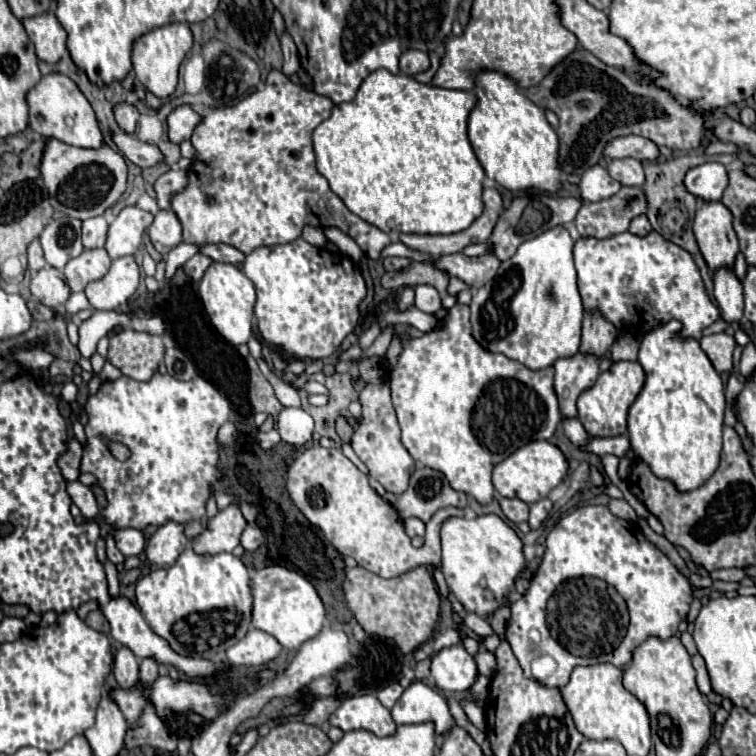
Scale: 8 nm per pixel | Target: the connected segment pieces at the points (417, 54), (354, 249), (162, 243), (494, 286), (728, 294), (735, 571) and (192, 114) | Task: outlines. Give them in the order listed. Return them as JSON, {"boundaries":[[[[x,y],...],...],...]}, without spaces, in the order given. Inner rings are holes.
{"boundaries":[[[[405,50],[399,58],[399,68],[405,74],[417,74],[429,68],[429,56],[421,50]]],[[[335,226],[323,228],[323,232],[325,232],[325,236],[327,236],[333,244],[337,244],[339,250],[341,250],[345,256],[349,256],[353,262],[359,262],[359,260],[363,258],[363,252],[359,250],[359,246],[357,246],[357,244],[353,242],[353,238],[349,238],[345,232],[337,230]]],[[[159,210],[155,214],[153,224],[149,226],[149,236],[153,246],[165,256],[171,248],[175,248],[181,238],[181,222],[173,210]]],[[[555,226],[539,234],[535,240],[523,242],[509,260],[501,262],[495,278],[473,294],[469,308],[473,338],[477,338],[477,344],[485,346],[485,350],[489,352],[505,354],[507,358],[521,362],[529,370],[543,370],[547,366],[553,366],[557,358],[571,358],[573,354],[577,354],[583,304],[577,290],[577,272],[573,266],[573,240],[567,228]]],[[[721,268],[713,276],[715,280],[715,300],[721,310],[721,318],[727,324],[739,324],[743,318],[743,286],[733,274],[733,270]]],[[[729,568],[729,570],[715,570],[711,574],[713,580],[725,580],[725,582],[741,582],[745,578],[745,572],[739,568]]],[[[187,104],[175,108],[169,118],[167,118],[167,124],[169,124],[169,140],[175,142],[175,144],[181,144],[183,140],[189,140],[195,126],[201,122],[201,116]]]]}

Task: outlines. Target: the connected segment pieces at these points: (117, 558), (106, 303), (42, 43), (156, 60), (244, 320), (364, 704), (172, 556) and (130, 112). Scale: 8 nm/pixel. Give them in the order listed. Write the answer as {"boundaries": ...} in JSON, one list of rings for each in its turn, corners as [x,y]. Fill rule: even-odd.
{"boundaries":[[[[111,534],[107,536],[107,558],[109,558],[113,564],[121,564],[121,562],[125,562],[125,556],[117,550],[117,546],[115,546]]],[[[123,256],[113,260],[109,272],[101,280],[91,282],[85,288],[85,294],[93,308],[117,310],[135,294],[137,284],[139,284],[139,266],[135,264],[133,256]]],[[[45,12],[41,16],[25,18],[23,26],[35,44],[39,60],[47,64],[57,64],[63,54],[67,54],[67,34],[63,26],[57,22],[53,12]]],[[[187,22],[167,24],[167,26],[155,28],[143,36],[139,36],[133,42],[133,50],[131,50],[131,62],[133,62],[133,70],[135,70],[137,80],[149,92],[153,92],[157,98],[169,98],[177,86],[179,64],[183,62],[185,54],[191,50],[191,46],[193,46],[193,34],[189,30]]],[[[213,262],[201,280],[199,294],[209,314],[209,320],[217,328],[217,332],[233,346],[247,344],[247,340],[253,336],[253,306],[255,306],[253,282],[237,266]]],[[[371,694],[343,698],[339,708],[329,716],[329,724],[339,726],[343,732],[367,730],[375,736],[389,736],[397,728],[391,712]]],[[[165,522],[165,526],[159,526],[157,532],[149,538],[145,554],[155,568],[167,568],[185,548],[185,528],[179,522]]],[[[127,102],[115,104],[113,114],[115,114],[115,120],[121,126],[121,130],[125,130],[127,134],[135,132],[135,126],[137,126],[137,120],[139,120],[139,110],[133,104],[127,104]]]]}

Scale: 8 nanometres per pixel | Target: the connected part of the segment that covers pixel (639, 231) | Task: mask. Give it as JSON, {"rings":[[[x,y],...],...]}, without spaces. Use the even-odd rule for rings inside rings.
{"rings":[[[641,214],[641,216],[633,218],[633,222],[631,222],[629,230],[631,230],[633,234],[637,234],[637,236],[645,236],[645,234],[649,234],[651,226],[649,226],[649,220],[647,220],[647,216],[645,216],[645,214]]]}

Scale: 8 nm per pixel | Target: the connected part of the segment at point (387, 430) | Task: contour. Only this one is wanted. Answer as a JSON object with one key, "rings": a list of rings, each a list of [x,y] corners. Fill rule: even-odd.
{"rings":[[[367,384],[361,394],[359,402],[363,406],[363,416],[359,420],[359,426],[353,434],[353,450],[361,458],[361,462],[367,466],[369,474],[381,482],[381,486],[393,494],[401,494],[407,490],[409,476],[415,470],[415,462],[411,454],[401,444],[401,430],[397,424],[397,416],[391,404],[391,390],[389,384]]]}

